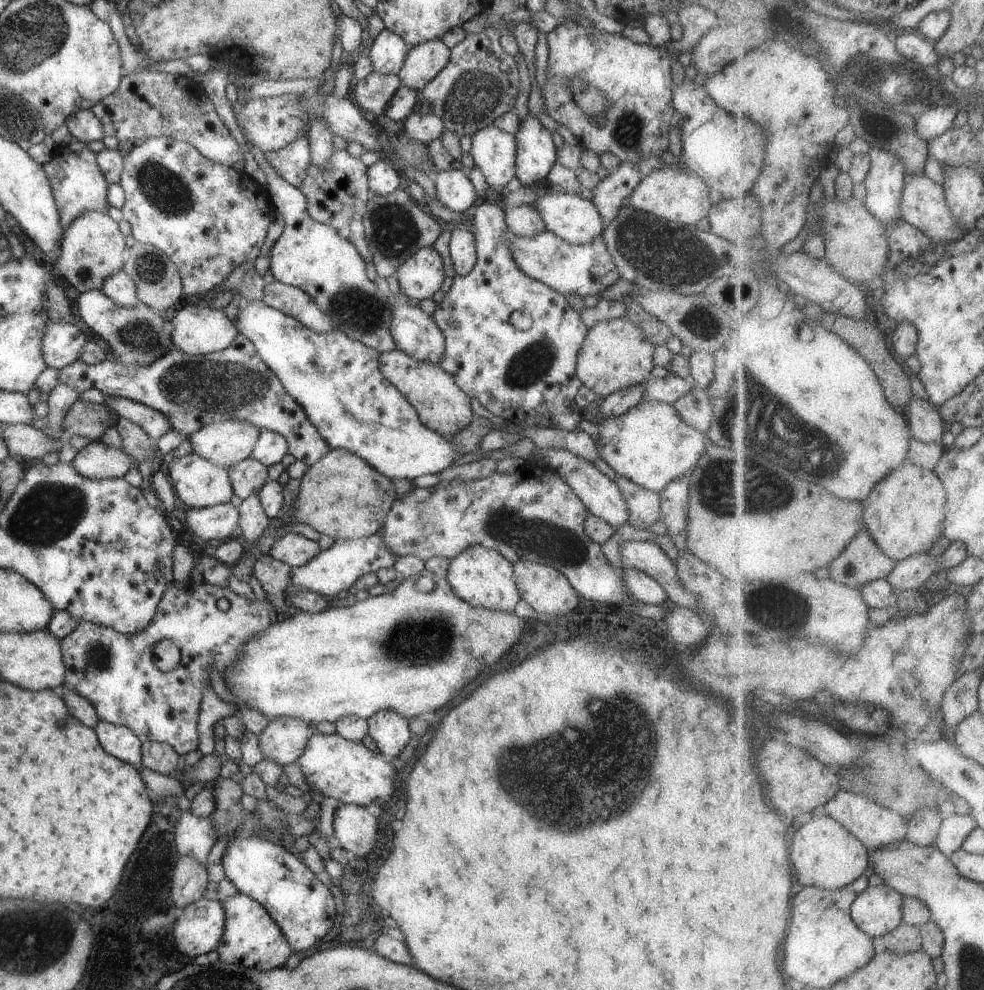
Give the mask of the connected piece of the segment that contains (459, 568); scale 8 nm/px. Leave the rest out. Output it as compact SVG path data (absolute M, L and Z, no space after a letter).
M468 546L451 560L446 579L464 602L473 607L484 607L493 611L513 613L514 606L520 602L521 596L514 582L513 563L495 550L485 546Z

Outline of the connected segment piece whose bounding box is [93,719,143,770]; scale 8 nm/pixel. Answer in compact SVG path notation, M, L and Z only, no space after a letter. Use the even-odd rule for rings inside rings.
M100 719L93 729L97 734L98 742L108 754L122 762L128 762L138 770L142 768L141 742L130 728Z

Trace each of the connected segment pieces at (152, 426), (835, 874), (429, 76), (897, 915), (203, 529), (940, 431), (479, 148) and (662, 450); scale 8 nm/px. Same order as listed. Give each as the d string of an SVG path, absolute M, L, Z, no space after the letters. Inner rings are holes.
M105 396L104 404L110 410L114 410L119 418L125 418L140 426L152 440L172 431L172 424L168 422L168 418L145 404L122 396Z
M828 814L816 815L803 826L794 834L792 858L805 887L836 890L853 885L860 877L870 874L872 864L868 846L836 818Z
M434 39L409 47L404 58L404 66L398 72L402 87L412 88L416 92L430 82L448 62L451 48L442 39Z
M888 884L870 887L859 894L853 917L873 937L885 936L905 922L905 898Z
M230 503L208 508L190 508L183 526L202 540L226 540L237 534L240 512Z
M914 395L912 404L905 410L911 423L914 437L924 442L942 443L950 425L946 422L941 409L932 401Z
M492 124L472 135L469 153L475 166L484 174L486 184L496 191L503 191L515 177L516 150L518 146L514 135Z
M644 399L625 414L603 419L594 440L602 460L618 476L657 493L674 478L682 474L687 478L710 444L706 433L686 424L668 403Z

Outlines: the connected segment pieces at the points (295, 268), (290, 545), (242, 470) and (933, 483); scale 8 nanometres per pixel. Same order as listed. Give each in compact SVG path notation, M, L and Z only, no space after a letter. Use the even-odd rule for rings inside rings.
M247 145L254 160L266 175L265 190L276 208L276 215L284 218L285 227L281 236L270 249L270 272L276 281L301 288L327 313L334 331L361 342L380 353L396 349L389 328L392 322L392 302L378 289L374 280L367 275L366 263L348 239L336 234L324 223L316 222L306 212L306 198L299 187L288 184L256 146Z
M297 529L280 537L268 554L280 562L285 562L292 567L298 567L310 562L321 548L316 541L302 535Z
M252 457L232 465L228 472L234 496L240 500L258 495L270 480L268 467Z
M909 461L888 474L880 486L876 486L872 498L866 500L866 527L890 558L902 562L916 554L930 553L945 535L948 503L943 478L935 470Z

